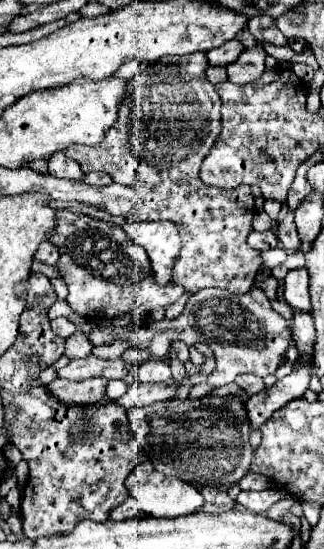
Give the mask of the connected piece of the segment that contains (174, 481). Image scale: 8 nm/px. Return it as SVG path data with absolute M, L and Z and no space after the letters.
M132 472L126 486L148 516L184 516L204 504L202 494L192 484L160 472Z

